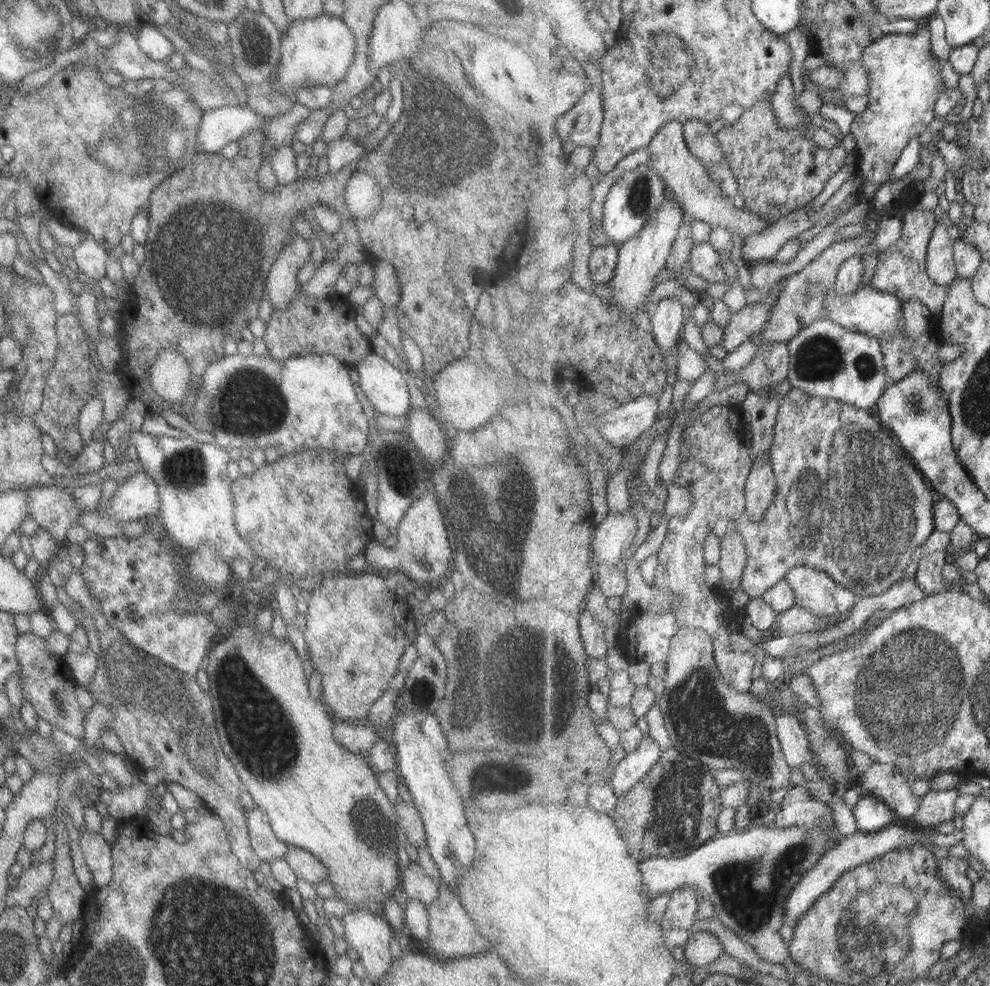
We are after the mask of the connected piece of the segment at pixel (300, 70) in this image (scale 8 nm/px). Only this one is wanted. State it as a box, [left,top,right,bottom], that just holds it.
[272,14,354,96]

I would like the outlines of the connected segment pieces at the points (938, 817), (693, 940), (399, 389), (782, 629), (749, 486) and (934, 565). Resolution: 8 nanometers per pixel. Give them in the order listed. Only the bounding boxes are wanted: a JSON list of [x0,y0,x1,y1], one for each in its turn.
[[913,788,959,830],[684,931,724,970],[354,353,409,417],[773,606,835,636],[746,450,778,522],[915,551,953,597]]

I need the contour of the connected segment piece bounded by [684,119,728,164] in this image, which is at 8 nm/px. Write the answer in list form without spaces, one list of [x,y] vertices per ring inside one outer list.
[[[699,119],[690,120],[684,124],[686,142],[689,150],[704,164],[723,164],[728,162],[725,156],[719,156],[721,148],[716,142],[715,134],[708,128],[708,124]]]

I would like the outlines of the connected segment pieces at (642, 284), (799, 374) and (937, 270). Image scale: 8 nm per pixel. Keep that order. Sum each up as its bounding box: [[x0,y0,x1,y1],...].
[[608,197,687,315],[787,318,891,408],[928,222,962,286]]

